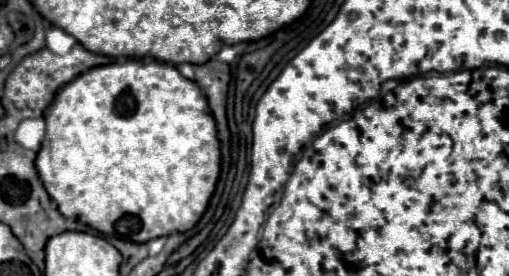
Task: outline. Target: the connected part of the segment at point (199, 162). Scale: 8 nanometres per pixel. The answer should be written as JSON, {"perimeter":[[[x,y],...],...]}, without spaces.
{"perimeter":[[[131,59],[121,65],[109,63],[109,65],[93,67],[93,69],[81,73],[81,77],[75,77],[69,85],[59,89],[59,93],[55,95],[55,101],[47,109],[45,123],[47,123],[47,133],[45,133],[45,139],[37,153],[35,165],[37,165],[39,177],[49,193],[49,197],[57,203],[59,211],[65,217],[73,217],[109,237],[117,237],[117,239],[131,241],[131,243],[145,243],[155,237],[189,231],[205,213],[209,199],[215,191],[215,183],[217,183],[220,172],[221,151],[219,151],[219,141],[217,141],[217,129],[215,129],[213,115],[209,113],[207,99],[201,93],[199,85],[195,81],[189,81],[187,77],[183,77],[175,65],[161,63],[155,59],[149,59],[149,61]]]}

